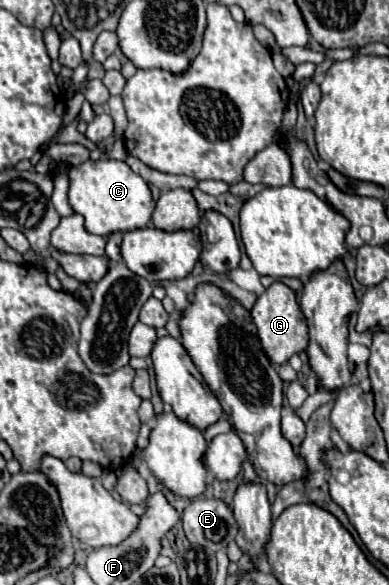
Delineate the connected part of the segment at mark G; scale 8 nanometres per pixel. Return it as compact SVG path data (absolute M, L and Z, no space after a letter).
M272 283L256 301L252 309L252 319L258 327L258 337L262 343L262 349L270 357L274 365L286 363L294 353L300 353L308 347L308 325L304 319L304 313L298 303L296 291L292 291L284 283Z

